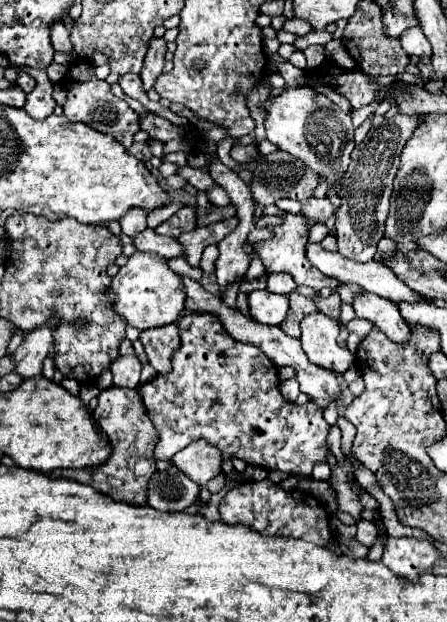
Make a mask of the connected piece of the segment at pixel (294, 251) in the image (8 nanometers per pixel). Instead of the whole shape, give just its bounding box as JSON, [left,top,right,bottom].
[255,214,339,290]

